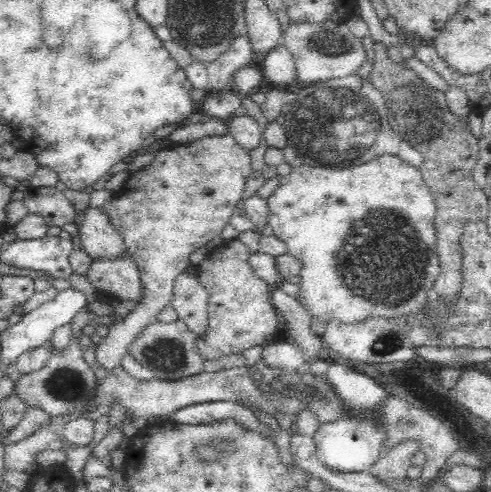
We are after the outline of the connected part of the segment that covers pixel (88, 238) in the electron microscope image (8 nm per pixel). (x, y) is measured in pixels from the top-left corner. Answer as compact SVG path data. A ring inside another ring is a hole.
M88 207L75 214L82 249L94 258L116 258L126 255L122 237L101 208Z

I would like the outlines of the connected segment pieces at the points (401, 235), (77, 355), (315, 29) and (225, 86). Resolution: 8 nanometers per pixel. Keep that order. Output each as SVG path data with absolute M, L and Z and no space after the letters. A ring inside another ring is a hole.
M382 154L378 158L362 161L355 164L348 160L346 165L330 166L320 165L312 158L301 157L302 165L294 167L289 174L282 177L280 186L276 188L267 200L267 212L265 223L272 227L274 236L285 242L286 253L295 256L301 263L299 272L300 282L297 284L299 290L295 299L304 307L304 310L312 317L316 316L324 323L330 320L340 322L360 322L374 316L382 318L394 318L394 316L408 316L412 312L420 312L429 302L428 292L434 286L437 276L440 274L440 259L436 248L436 228L434 228L434 216L436 207L430 193L430 189L424 182L421 170L404 162L399 156Z
M86 305L81 307L70 322L72 337L68 346L59 352L53 351L44 368L25 375L21 374L19 380L13 384L14 394L24 402L26 407L40 408L48 415L71 416L71 419L91 416L95 419L98 415L95 415L92 404L94 404L98 378L90 364L84 361L85 353L80 349L79 343L81 330L92 322L109 326L116 320L116 316L97 317Z
M290 22L288 30L282 32L279 45L292 54L297 80L306 84L350 76L367 61L362 39L356 37L346 23Z
M248 35L236 36L230 49L207 64L208 84L212 94L231 89L233 74L240 68L257 65Z

